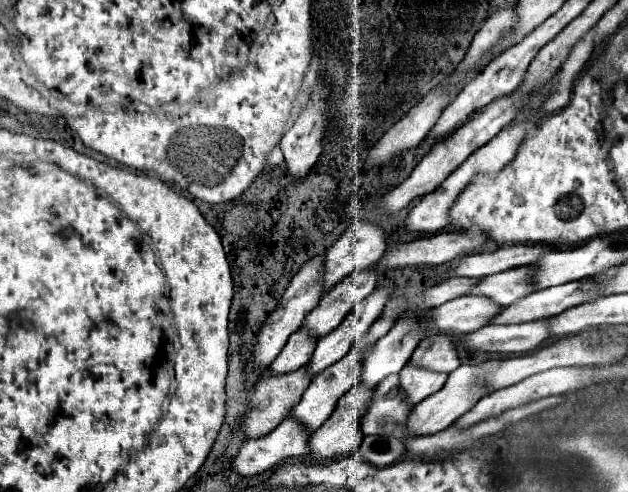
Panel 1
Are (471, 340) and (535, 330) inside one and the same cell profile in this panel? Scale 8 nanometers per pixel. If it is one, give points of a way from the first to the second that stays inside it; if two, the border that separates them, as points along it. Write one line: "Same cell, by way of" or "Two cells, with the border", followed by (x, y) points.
Same cell, by way of (503, 333)

